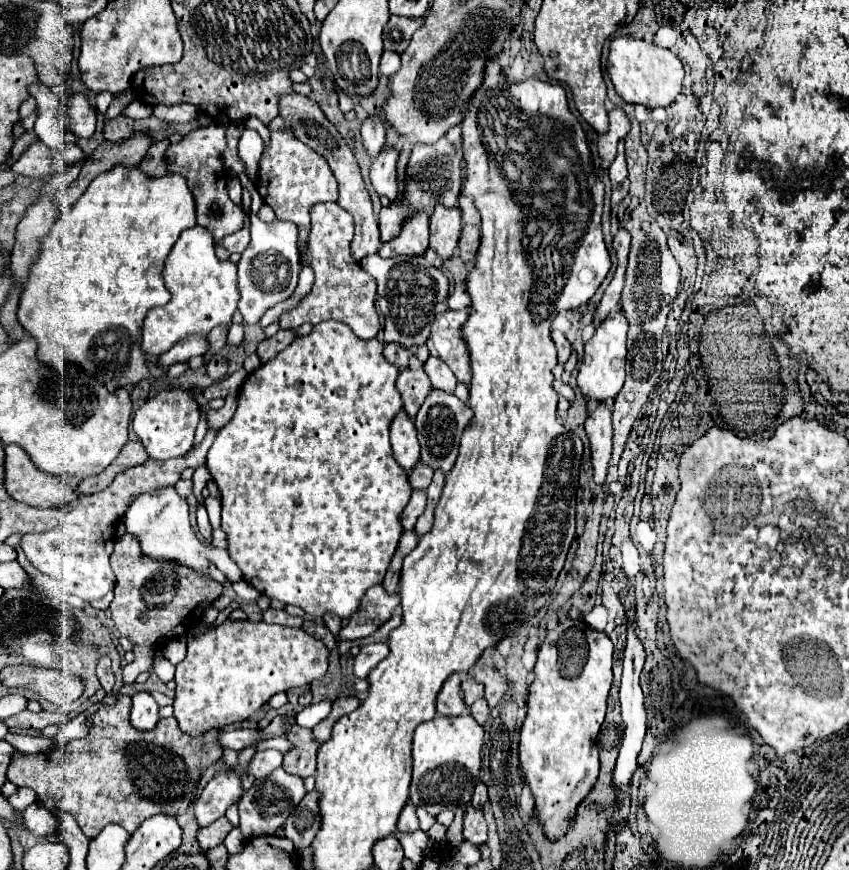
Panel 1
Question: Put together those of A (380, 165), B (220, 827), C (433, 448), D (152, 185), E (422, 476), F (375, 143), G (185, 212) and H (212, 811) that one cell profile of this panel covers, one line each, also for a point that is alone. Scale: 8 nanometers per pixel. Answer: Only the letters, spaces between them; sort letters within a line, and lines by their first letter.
A
B
C
D G
E
F
H

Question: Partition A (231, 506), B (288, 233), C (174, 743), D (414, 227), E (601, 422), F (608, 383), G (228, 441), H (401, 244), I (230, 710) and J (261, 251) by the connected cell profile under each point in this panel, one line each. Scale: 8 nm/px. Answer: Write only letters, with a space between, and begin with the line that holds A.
A G
B J
C
D H
E
F
I

